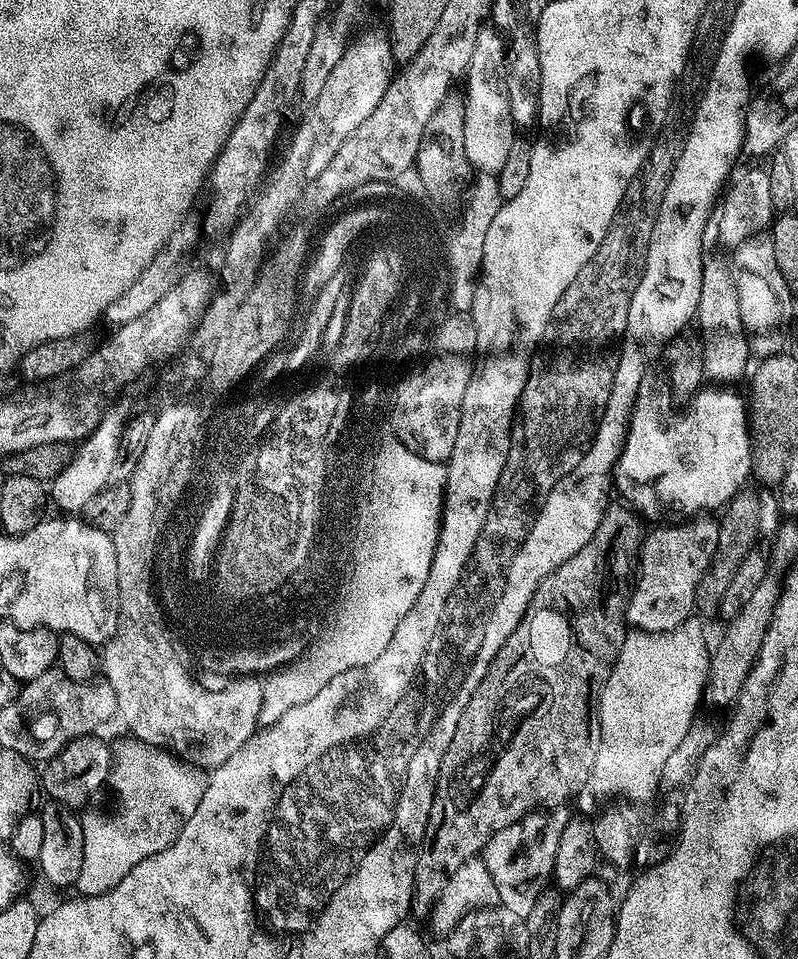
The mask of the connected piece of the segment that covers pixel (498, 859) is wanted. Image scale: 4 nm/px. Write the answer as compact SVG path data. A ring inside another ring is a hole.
M539 812L524 816L523 819L514 822L514 826L498 830L498 834L494 834L483 846L483 864L490 872L494 886L498 886L498 898L503 911L508 911L512 916L528 916L538 894L542 894L542 890L549 887L554 870L554 858L558 854L558 838L562 838L562 830L566 823L565 817L556 815L560 814Z

